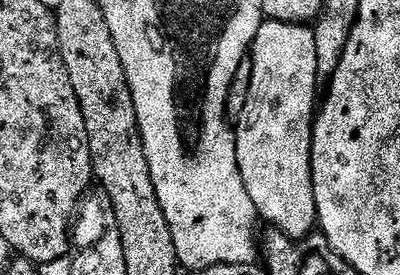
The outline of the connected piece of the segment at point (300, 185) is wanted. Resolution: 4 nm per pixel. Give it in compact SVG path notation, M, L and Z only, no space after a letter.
M267 20L252 42L250 52L252 72L250 93L246 97L246 109L235 120L236 156L246 193L254 201L256 214L269 224L269 228L289 235L291 239L305 239L317 230L316 202L312 188L312 125L318 110L316 82L321 82L318 73L318 49L314 49L314 30L303 23L283 23Z

